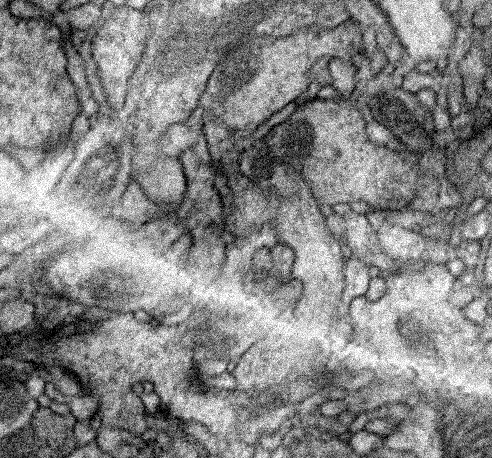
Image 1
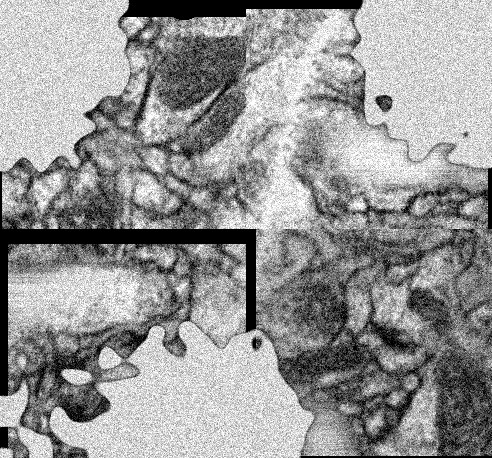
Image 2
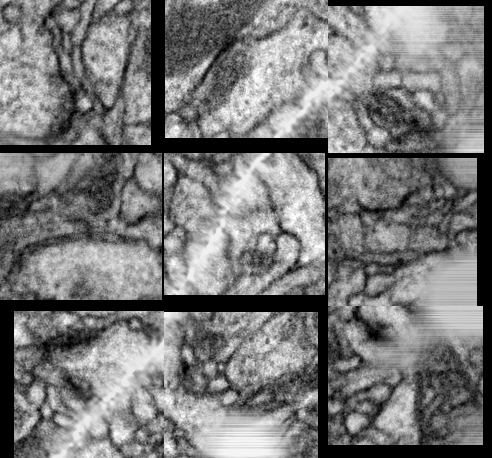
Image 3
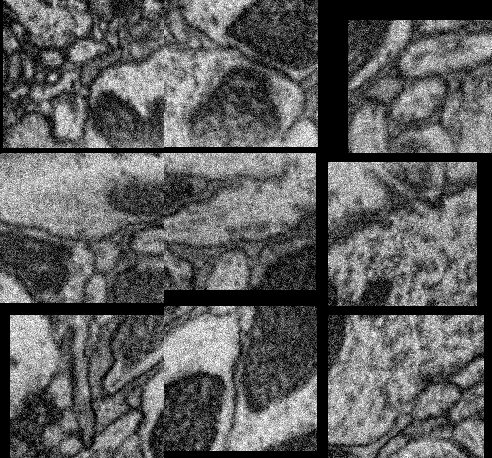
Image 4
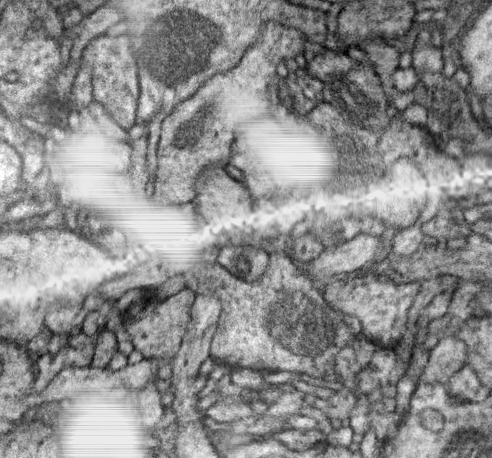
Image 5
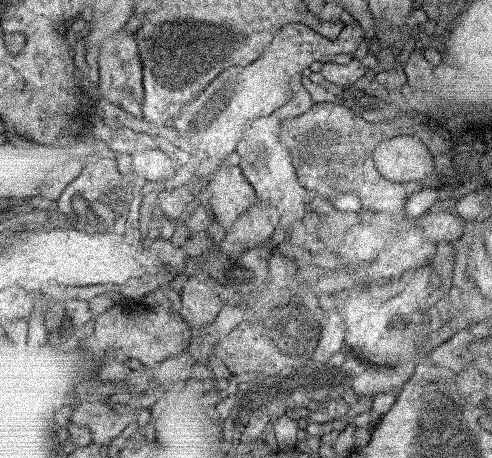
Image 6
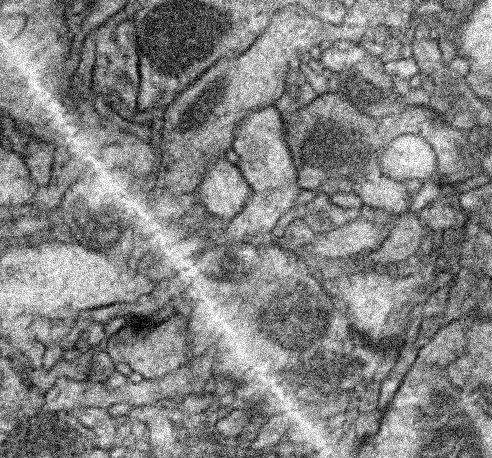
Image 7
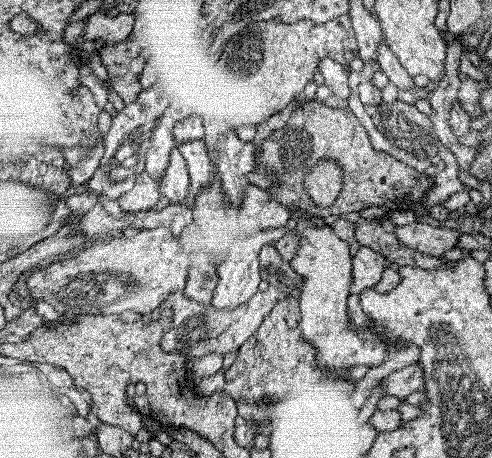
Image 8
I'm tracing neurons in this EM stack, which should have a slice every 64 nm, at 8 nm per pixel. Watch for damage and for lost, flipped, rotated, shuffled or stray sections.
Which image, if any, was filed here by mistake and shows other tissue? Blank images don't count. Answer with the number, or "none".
4

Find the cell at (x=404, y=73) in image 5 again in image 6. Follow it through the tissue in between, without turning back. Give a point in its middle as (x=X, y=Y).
(x=395, y=81)

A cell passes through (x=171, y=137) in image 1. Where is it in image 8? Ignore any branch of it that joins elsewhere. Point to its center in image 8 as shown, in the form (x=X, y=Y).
(x=192, y=130)

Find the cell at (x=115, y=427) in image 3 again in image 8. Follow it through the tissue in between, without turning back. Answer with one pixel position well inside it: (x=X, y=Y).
(x=111, y=440)

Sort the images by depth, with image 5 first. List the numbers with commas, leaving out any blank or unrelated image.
5, 7, 6, 2, 3, 1, 8

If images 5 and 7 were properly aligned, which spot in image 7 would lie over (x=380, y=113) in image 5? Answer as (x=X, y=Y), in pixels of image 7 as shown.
(x=382, y=98)

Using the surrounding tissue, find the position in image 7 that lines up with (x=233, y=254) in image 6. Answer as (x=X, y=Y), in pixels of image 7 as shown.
(x=232, y=248)

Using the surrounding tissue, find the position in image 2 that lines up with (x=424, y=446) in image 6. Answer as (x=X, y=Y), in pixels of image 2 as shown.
(x=448, y=424)

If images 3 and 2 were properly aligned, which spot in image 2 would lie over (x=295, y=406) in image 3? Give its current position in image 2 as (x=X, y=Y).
(x=312, y=386)

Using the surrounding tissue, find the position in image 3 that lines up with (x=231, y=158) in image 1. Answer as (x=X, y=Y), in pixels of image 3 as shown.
(x=222, y=158)

